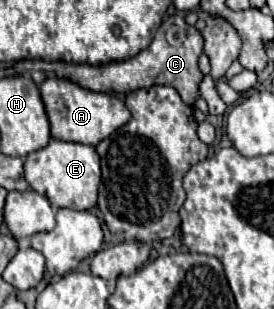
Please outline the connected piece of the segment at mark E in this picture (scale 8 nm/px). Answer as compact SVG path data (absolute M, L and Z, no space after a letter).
M51 140L43 150L31 152L25 158L25 180L29 186L45 196L53 208L91 210L97 204L97 190L101 184L101 162L95 146Z

